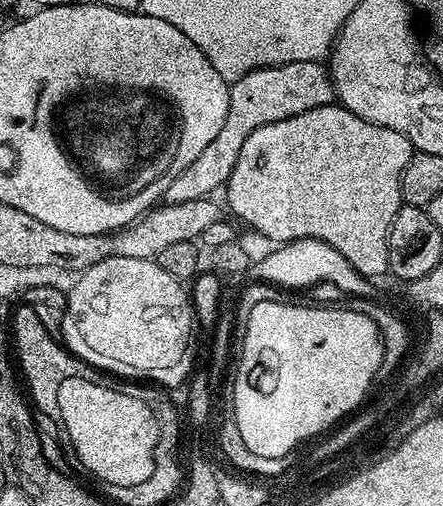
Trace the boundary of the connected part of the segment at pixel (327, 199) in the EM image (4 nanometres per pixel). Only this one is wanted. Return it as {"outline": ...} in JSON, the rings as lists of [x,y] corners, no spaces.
{"outline":[[[340,104],[316,107],[280,123],[268,123],[240,147],[240,159],[226,180],[224,194],[230,209],[250,229],[272,243],[294,240],[322,240],[348,259],[348,263],[369,279],[389,270],[388,235],[402,200],[402,172],[412,156],[410,141],[400,131],[368,123]]]}

